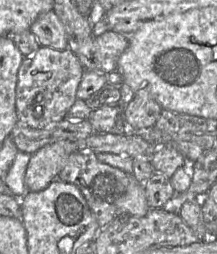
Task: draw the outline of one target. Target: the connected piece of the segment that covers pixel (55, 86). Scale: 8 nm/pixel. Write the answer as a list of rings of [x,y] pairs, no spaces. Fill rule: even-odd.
[[[40,46],[32,56],[24,57],[17,75],[17,121],[35,129],[43,129],[48,124],[57,124],[63,120],[77,99],[77,88],[84,71],[77,56],[68,48],[57,50]],[[36,106],[42,107],[41,117],[35,116]]]

